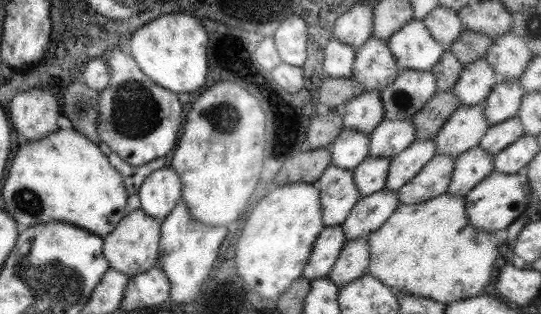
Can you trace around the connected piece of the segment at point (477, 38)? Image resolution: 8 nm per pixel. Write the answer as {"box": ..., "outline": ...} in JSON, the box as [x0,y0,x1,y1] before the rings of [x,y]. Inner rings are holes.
{"box":[448,28,492,67],"outline":[[[464,28],[460,31],[460,35],[448,45],[448,50],[464,67],[478,59],[483,59],[492,40],[484,33],[474,33]]]}

